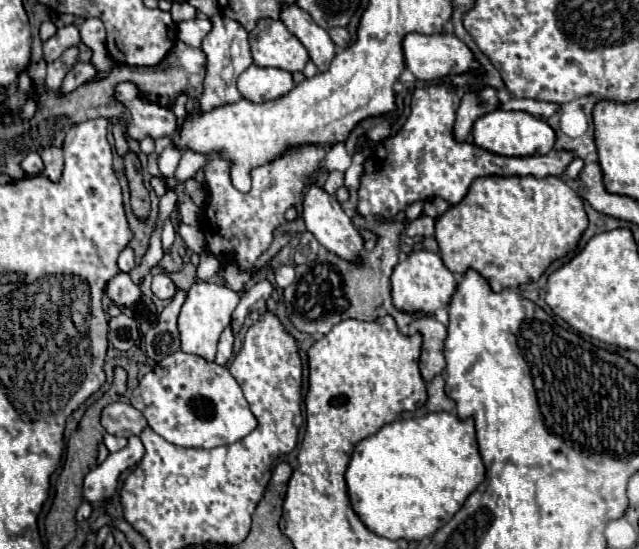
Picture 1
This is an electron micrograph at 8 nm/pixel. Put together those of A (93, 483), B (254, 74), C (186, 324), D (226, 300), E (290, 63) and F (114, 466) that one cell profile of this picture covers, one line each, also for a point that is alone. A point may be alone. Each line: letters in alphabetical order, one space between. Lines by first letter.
A F
B
C D
E

